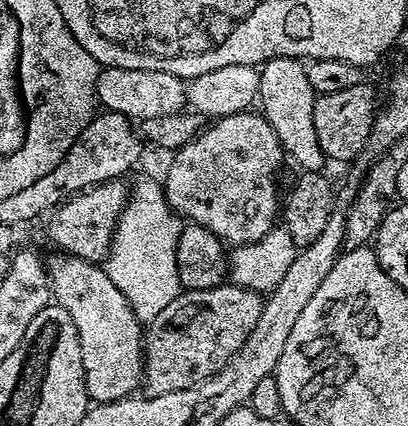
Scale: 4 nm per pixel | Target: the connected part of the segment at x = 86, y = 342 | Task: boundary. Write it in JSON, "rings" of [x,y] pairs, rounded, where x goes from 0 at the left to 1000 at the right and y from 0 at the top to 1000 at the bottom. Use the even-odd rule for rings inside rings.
{"rings":[[[228,615],[223,638],[174,638],[164,657],[174,657],[174,667],[194,667],[194,676],[145,685],[132,711],[169,728],[169,746],[179,746],[189,763],[189,793],[199,793],[199,850],[208,854],[208,906],[218,913],[221,937],[233,948],[314,937],[350,890],[355,779],[346,754],[331,742],[306,690],[277,671],[260,627]],[[230,845],[243,854],[230,857]]]}

